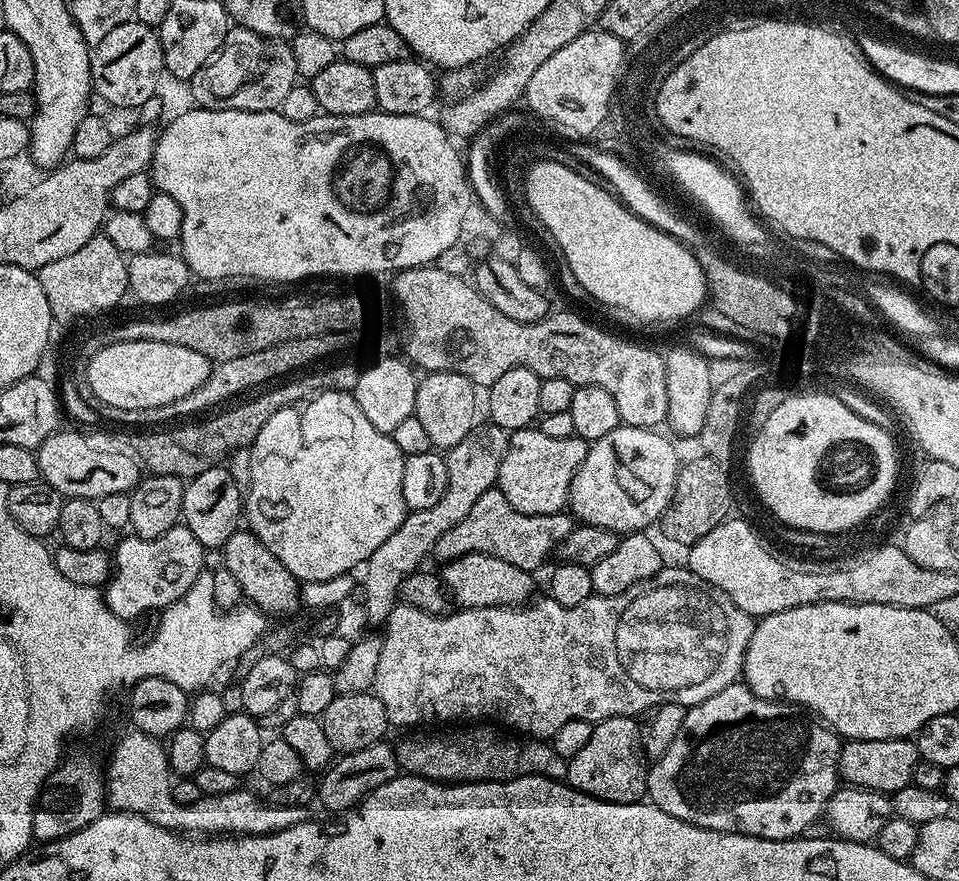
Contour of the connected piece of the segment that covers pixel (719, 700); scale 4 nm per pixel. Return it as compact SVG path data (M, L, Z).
M737 682L718 690L710 698L700 704L691 705L685 711L682 727L678 730L674 742L670 742L670 750L659 756L647 769L647 799L657 804L666 814L674 814L674 818L682 818L682 822L690 822L694 826L702 826L715 832L733 832L743 836L756 836L759 840L794 840L805 835L804 832L816 819L825 815L830 798L835 796L840 780L841 737L837 736L823 720L805 714L797 705L778 700L763 700L748 689L748 685Z

